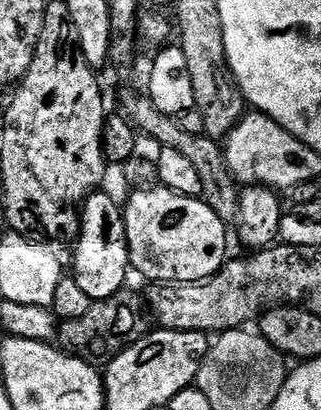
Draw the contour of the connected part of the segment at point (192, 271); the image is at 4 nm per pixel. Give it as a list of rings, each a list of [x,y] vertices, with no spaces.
[[[157,188],[152,190],[135,189],[132,196],[127,202],[124,202],[124,213],[126,215],[126,235],[128,236],[128,248],[130,249],[130,265],[135,271],[138,270],[147,279],[147,283],[155,282],[199,282],[208,276],[212,276],[220,267],[226,265],[228,255],[226,255],[226,230],[227,223],[220,220],[220,216],[216,216],[216,212],[202,198],[189,198],[183,194],[177,194],[174,190],[165,188]]]

